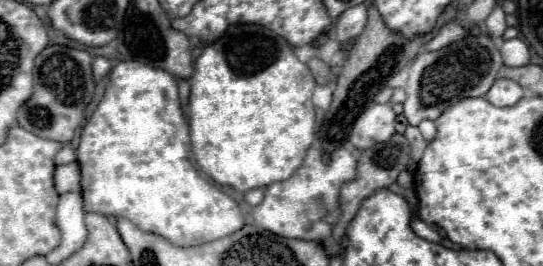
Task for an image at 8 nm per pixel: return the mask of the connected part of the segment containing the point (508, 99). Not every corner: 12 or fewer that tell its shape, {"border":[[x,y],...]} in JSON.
{"border":[[496,79],[486,99],[508,107],[524,97],[524,89],[512,79]]}

